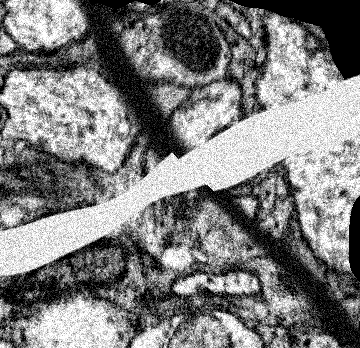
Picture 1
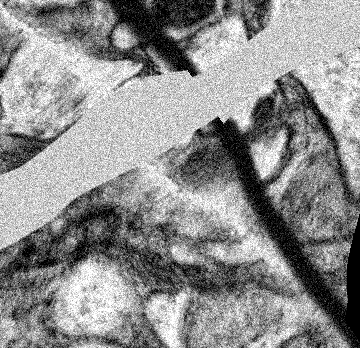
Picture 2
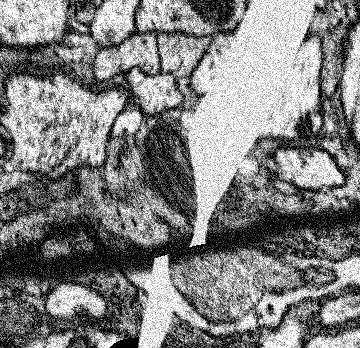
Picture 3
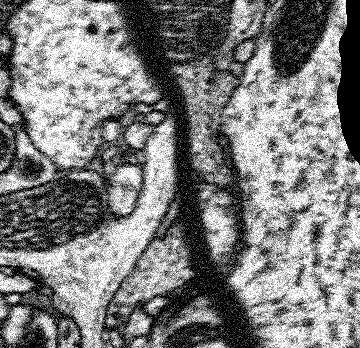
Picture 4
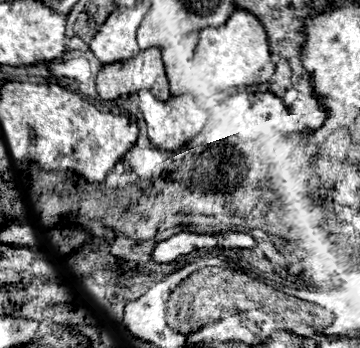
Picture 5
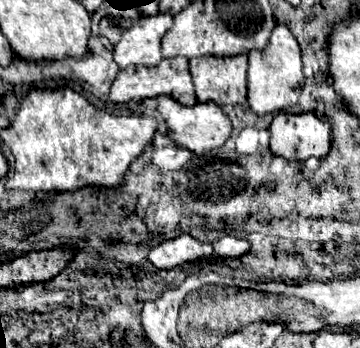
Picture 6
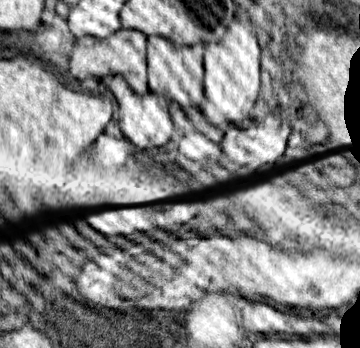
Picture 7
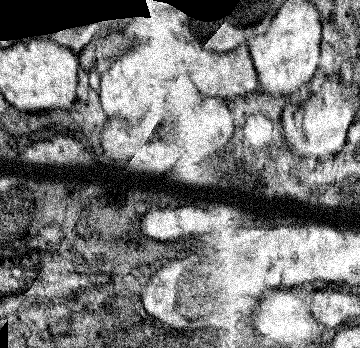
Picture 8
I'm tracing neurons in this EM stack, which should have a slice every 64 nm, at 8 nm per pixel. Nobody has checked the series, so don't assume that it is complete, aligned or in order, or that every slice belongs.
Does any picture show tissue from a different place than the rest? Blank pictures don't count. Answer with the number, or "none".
4

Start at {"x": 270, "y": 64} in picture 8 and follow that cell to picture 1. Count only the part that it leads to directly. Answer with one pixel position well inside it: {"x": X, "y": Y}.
{"x": 202, "y": 128}

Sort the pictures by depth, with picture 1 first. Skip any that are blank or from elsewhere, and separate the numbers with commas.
1, 2, 3, 5, 6, 7, 8

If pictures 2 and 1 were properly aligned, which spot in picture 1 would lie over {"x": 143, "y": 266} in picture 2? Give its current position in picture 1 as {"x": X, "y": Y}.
{"x": 136, "y": 305}

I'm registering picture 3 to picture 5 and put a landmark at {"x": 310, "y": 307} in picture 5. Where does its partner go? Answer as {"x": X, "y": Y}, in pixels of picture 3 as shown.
{"x": 313, "y": 269}

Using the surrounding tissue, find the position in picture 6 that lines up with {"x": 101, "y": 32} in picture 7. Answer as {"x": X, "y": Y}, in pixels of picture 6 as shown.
{"x": 143, "y": 62}

